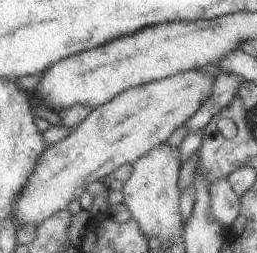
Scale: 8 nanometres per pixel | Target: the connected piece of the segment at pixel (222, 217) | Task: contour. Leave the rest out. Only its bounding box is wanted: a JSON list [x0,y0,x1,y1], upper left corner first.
[208,177,240,229]

